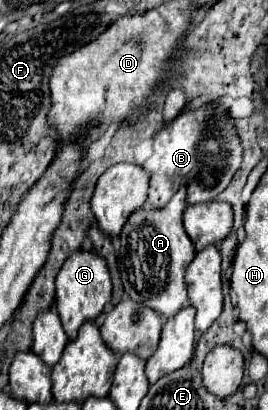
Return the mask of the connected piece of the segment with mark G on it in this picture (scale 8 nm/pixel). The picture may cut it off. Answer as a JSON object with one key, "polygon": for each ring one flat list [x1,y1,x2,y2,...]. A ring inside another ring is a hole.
{"polygon":[[78,251,68,257,64,267,56,277,56,311,68,339,76,339,80,327,86,321,94,321,112,297,112,283,106,261,94,251]]}

